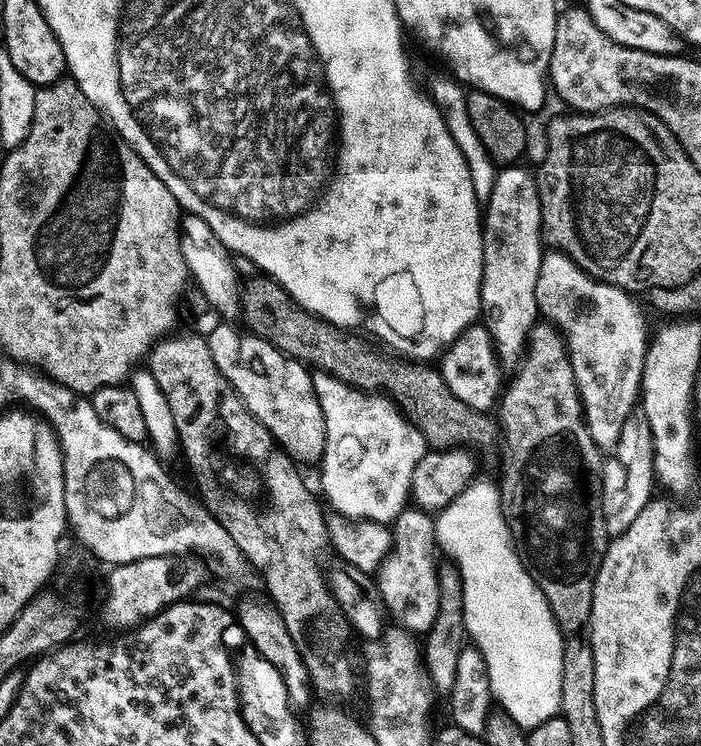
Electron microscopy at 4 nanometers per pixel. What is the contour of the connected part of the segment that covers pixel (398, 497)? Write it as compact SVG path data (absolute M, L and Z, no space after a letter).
M319 370L312 372L312 385L326 422L324 457L318 462L325 498L339 515L391 525L409 503L414 466L426 451L424 435L387 395L351 388Z

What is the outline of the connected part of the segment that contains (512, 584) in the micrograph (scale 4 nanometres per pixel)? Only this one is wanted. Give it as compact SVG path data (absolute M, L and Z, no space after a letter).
M477 478L468 485L466 490L462 490L462 494L458 494L458 498L454 498L454 502L450 502L450 506L446 506L435 517L436 521L436 542L441 553L448 552L447 556L460 571L460 577L464 585L462 586L462 602L464 603L464 631L467 639L481 652L482 658L485 659L486 670L489 672L489 686L492 687L491 699L506 714L510 714L510 718L514 718L514 722L518 722L518 726L525 730L537 727L540 723L546 722L548 719L555 717L560 710L560 695L562 694L562 650L564 649L565 635L561 632L558 622L554 618L554 614L550 610L550 606L546 602L546 598L542 594L542 590L534 582L534 578L525 570L524 564L520 560L520 555L516 553L516 549L512 543L512 535L508 529L506 518L502 514L502 506L500 505L500 489L495 483L492 484L483 478Z

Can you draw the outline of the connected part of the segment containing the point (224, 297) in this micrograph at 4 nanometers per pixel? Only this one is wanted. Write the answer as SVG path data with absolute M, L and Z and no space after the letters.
M191 214L185 215L181 221L180 245L186 258L189 275L195 287L207 298L209 309L213 313L216 311L220 315L217 317L225 321L239 321L242 316L242 279L240 280L239 274L236 273L237 261L233 253L220 241L218 234L214 234L214 230L210 230L210 226L202 222L202 218Z

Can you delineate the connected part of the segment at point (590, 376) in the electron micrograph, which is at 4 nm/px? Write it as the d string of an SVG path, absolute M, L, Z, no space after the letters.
M555 250L545 251L542 262L538 266L538 286L534 286L534 294L536 295L536 306L539 315L545 321L551 322L555 325L557 331L560 332L564 338L564 345L568 348L568 358L570 366L574 370L574 382L576 388L580 392L580 402L584 405L584 423L588 425L590 430L590 438L594 438L594 442L600 447L601 453L608 454L613 451L618 442L618 438L622 434L622 426L626 426L626 418L633 415L635 406L637 407L640 400L640 379L644 373L644 355L648 352L648 345L650 343L650 331L644 326L644 318L640 314L639 308L636 306L633 293L624 292L618 286L610 286L603 284L600 280L594 279L592 276L586 275L572 259L561 252Z

